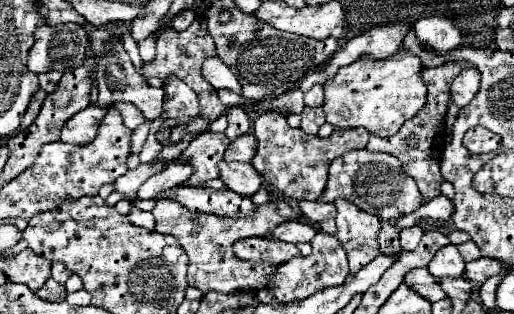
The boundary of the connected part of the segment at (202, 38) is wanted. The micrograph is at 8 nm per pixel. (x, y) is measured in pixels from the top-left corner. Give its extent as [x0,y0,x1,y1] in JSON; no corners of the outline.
[143,16,225,146]

